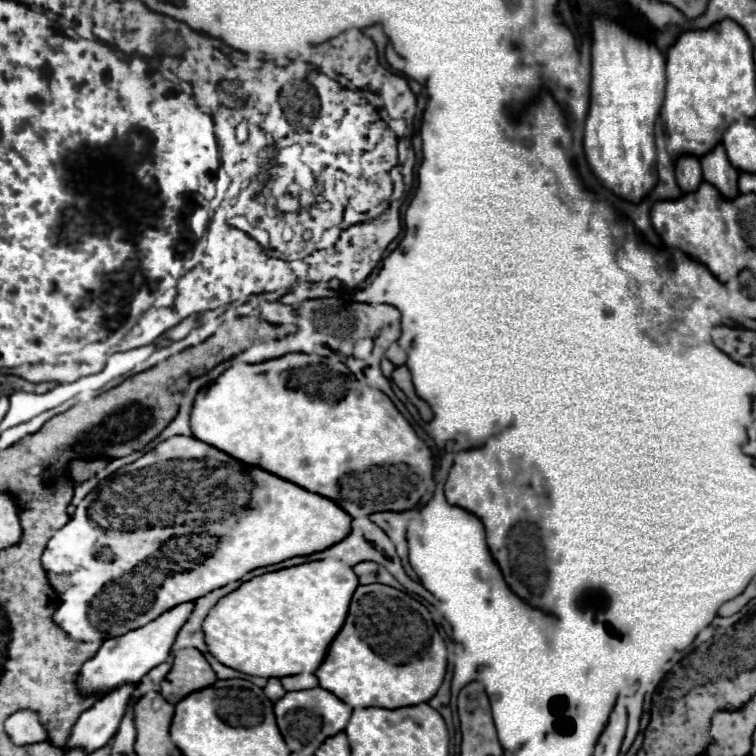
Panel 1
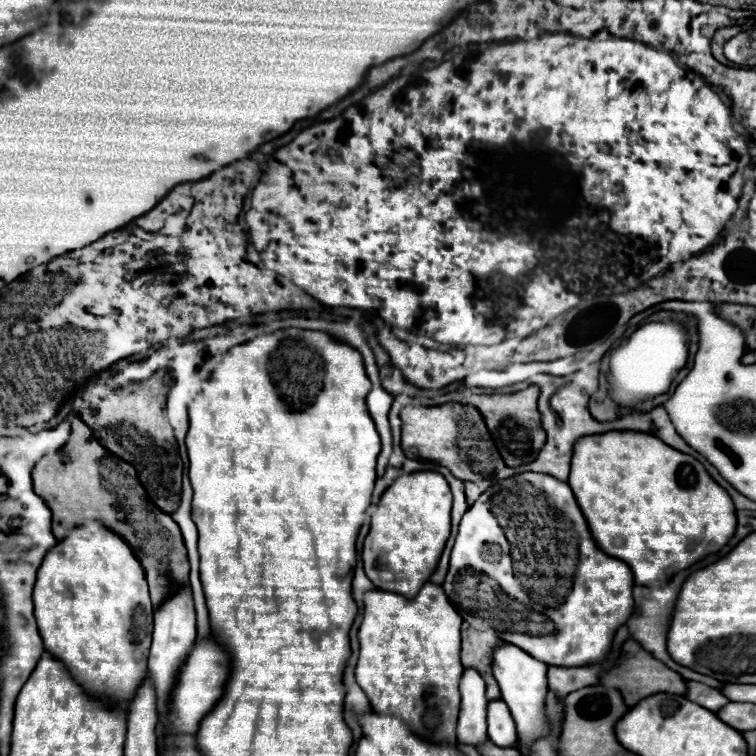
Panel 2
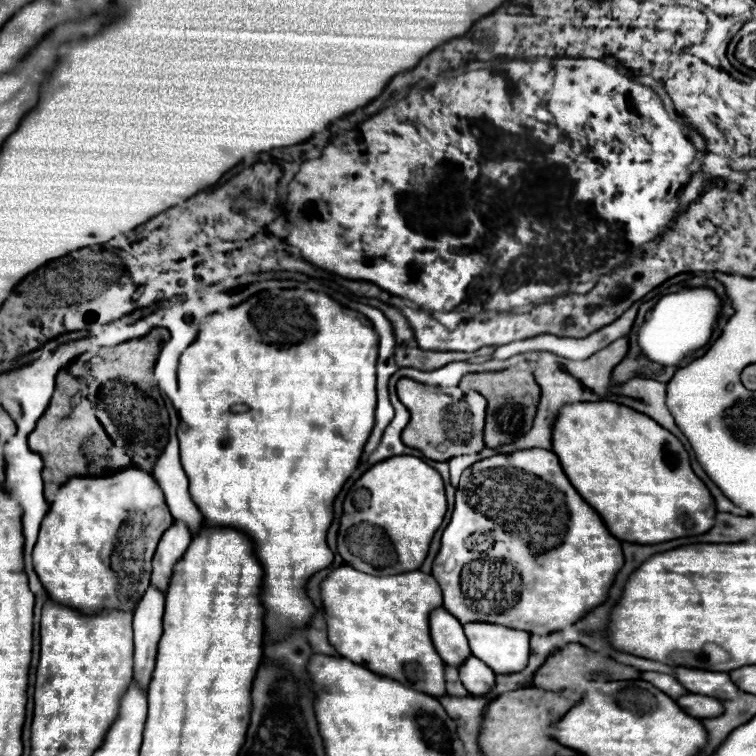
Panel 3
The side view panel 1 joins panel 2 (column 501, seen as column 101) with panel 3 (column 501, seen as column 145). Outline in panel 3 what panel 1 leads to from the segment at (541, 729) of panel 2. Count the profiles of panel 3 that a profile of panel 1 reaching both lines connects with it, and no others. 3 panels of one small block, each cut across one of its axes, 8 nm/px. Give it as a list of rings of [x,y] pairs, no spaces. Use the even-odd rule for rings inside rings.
[[[488,622],[464,624],[464,632],[468,636],[472,654],[490,666],[494,674],[516,674],[528,666],[528,632]]]

